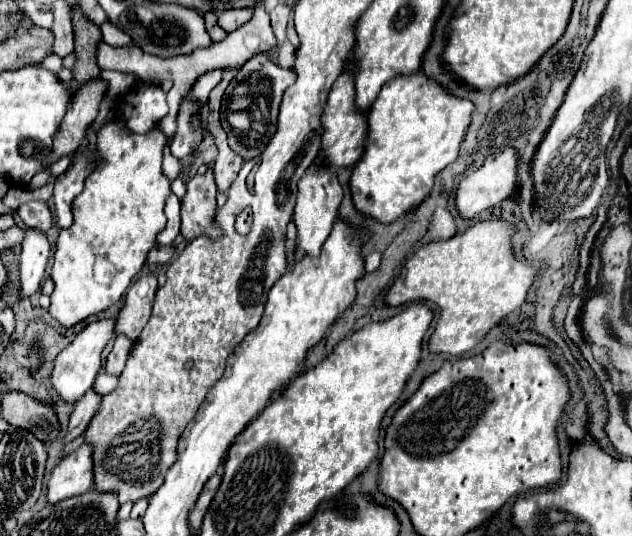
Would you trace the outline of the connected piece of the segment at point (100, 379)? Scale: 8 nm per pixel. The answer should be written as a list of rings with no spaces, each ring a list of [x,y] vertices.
[[[98,374],[96,376],[96,382],[94,382],[94,386],[92,386],[92,390],[98,394],[106,394],[106,392],[110,392],[112,388],[116,388],[116,380],[118,378],[112,378],[112,376],[104,376],[104,374]]]

